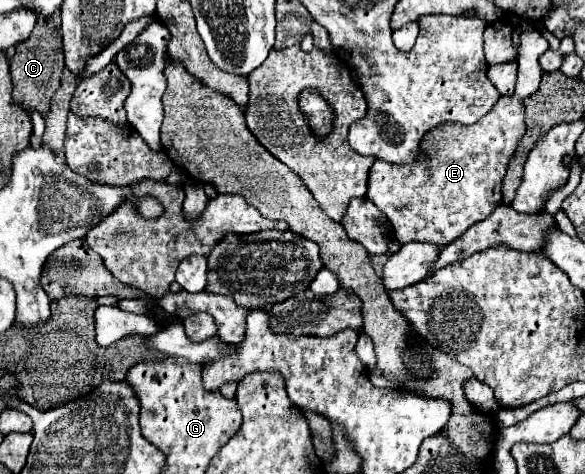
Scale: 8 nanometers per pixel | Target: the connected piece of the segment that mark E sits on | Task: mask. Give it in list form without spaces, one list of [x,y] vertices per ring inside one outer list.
[[[525,32],[521,38],[519,78],[513,96],[501,96],[475,124],[465,126],[447,122],[431,128],[421,140],[417,160],[409,164],[375,160],[369,170],[367,198],[389,218],[399,246],[411,240],[447,246],[467,228],[493,214],[501,204],[501,186],[507,164],[527,130],[523,100],[539,88],[543,76],[539,56],[547,48],[549,42],[539,32]]]

